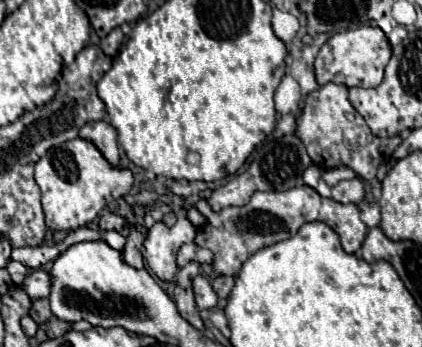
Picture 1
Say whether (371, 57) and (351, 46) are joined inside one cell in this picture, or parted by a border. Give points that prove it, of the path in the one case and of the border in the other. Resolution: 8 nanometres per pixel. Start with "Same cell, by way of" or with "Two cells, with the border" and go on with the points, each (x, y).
Same cell, by way of (362, 48)

